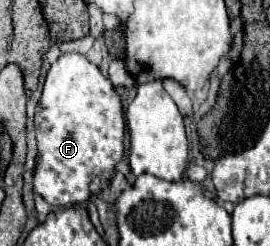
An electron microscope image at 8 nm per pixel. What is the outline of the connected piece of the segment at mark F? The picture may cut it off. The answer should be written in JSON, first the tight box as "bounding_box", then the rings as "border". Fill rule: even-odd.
{"bounding_box":[34,53,124,207],"border":[[[64,53],[48,69],[42,99],[36,107],[38,159],[34,191],[50,205],[66,207],[100,191],[124,153],[122,103],[110,79],[84,53]]]}

